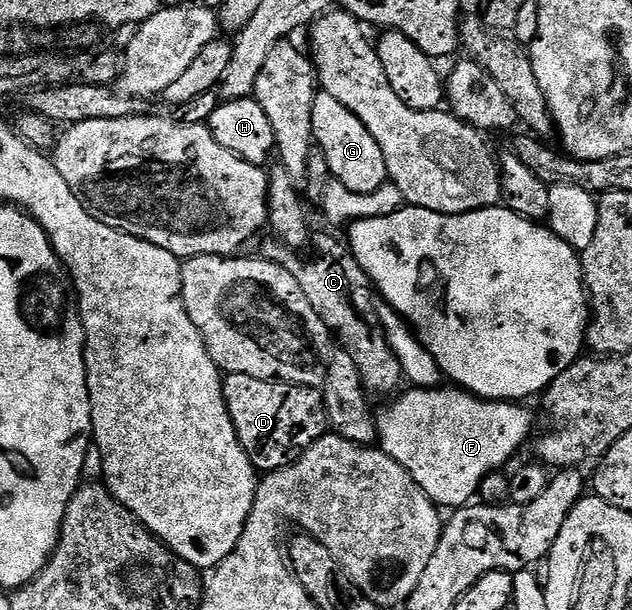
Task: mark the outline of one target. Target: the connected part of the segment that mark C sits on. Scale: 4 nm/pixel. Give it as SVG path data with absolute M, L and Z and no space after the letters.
M321 238L317 242L317 255L304 262L300 253L290 250L280 241L272 241L266 244L263 257L268 262L278 262L284 270L291 272L291 276L295 276L295 280L299 280L307 300L311 300L311 308L315 308L315 312L319 312L329 325L344 354L355 360L355 368L359 368L366 391L374 395L392 395L398 389L396 386L403 382L400 362L377 319L373 304L375 287L367 272L363 272L359 260L355 260L352 250L342 239L340 242L337 238Z

